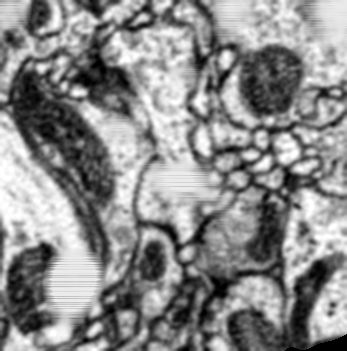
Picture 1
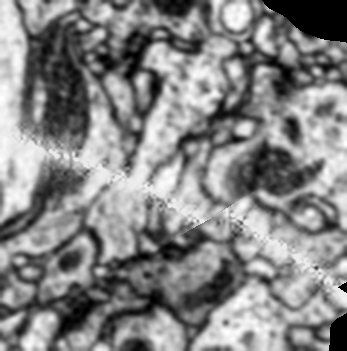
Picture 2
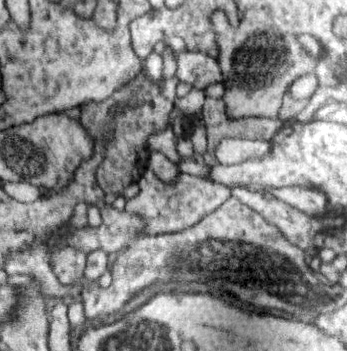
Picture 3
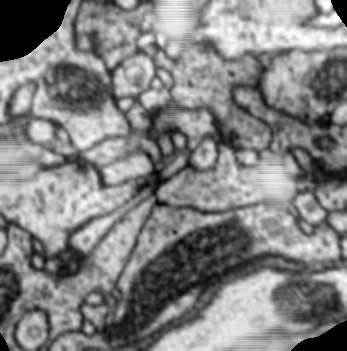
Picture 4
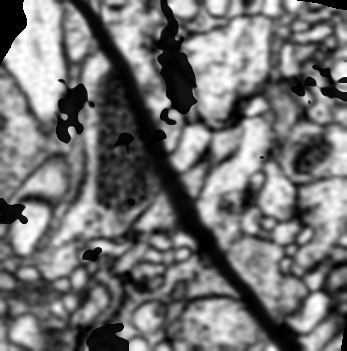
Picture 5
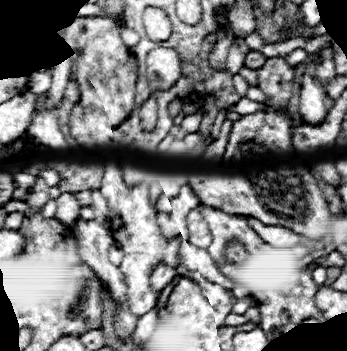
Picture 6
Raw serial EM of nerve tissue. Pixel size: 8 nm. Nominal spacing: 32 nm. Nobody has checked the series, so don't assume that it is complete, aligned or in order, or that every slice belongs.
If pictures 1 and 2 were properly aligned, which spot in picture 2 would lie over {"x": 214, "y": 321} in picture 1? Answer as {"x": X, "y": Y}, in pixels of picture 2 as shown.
{"x": 112, "y": 331}

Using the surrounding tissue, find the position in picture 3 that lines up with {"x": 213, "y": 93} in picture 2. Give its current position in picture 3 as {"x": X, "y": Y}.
{"x": 321, "y": 134}

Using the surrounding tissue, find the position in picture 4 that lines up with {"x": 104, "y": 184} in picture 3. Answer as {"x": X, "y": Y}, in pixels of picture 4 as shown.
{"x": 268, "y": 140}

